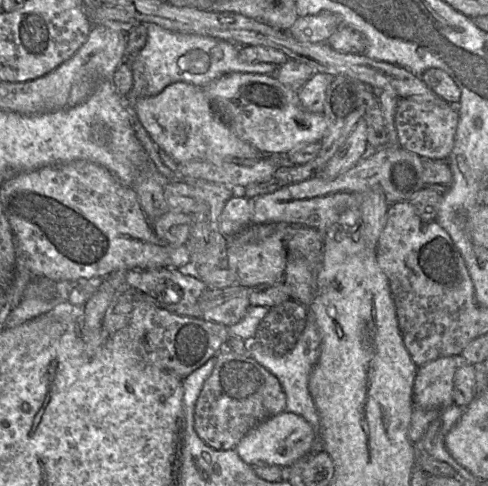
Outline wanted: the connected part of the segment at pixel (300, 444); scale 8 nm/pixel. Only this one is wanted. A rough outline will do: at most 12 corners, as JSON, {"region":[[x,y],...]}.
{"region":[[283,411],[250,430],[235,447],[251,466],[290,467],[317,435]]}

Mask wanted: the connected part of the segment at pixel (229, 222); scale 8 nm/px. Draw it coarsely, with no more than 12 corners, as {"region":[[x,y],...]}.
{"region":[[230,198],[218,219],[235,236],[251,224],[253,199]]}

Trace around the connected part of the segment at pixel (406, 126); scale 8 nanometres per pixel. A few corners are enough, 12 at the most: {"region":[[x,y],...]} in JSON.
{"region":[[401,98],[402,148],[446,161],[459,113],[453,105]]}

